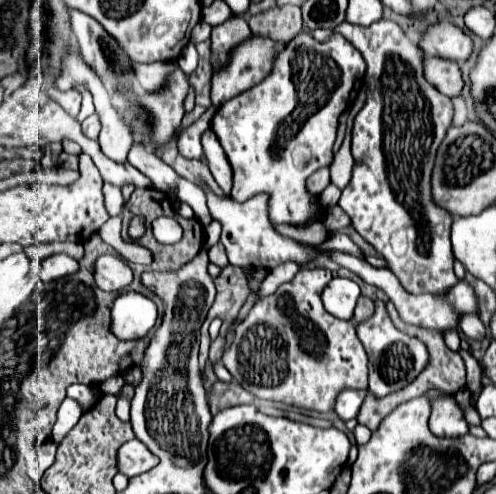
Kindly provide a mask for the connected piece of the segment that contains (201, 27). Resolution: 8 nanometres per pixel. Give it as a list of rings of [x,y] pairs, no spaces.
[[[200,21],[192,30],[190,40],[194,43],[200,43],[210,39],[212,27],[205,23],[204,21]]]

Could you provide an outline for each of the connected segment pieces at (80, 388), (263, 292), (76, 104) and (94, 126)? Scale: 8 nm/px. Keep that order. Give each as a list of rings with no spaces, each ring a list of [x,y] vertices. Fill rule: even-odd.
[[[72,384],[72,386],[68,388],[68,396],[74,398],[74,400],[78,400],[84,408],[90,408],[90,406],[94,404],[94,396],[92,396],[90,388],[84,386],[84,384]]]
[[[286,262],[286,266],[278,266],[278,268],[270,270],[268,276],[262,280],[262,284],[260,284],[260,288],[258,288],[258,300],[264,298],[264,296],[268,296],[268,294],[272,294],[280,284],[292,280],[298,270],[300,270],[298,264],[292,264],[292,266],[290,266],[288,262]]]
[[[50,90],[50,96],[64,108],[64,110],[68,110],[68,112],[78,112],[80,110],[80,96],[74,92],[74,90],[70,90],[70,92],[58,92],[58,90]]]
[[[92,114],[92,116],[88,116],[88,118],[82,122],[82,132],[84,132],[84,136],[88,136],[88,138],[92,138],[92,140],[98,138],[100,128],[102,128],[102,124],[100,124],[100,116],[98,116],[98,114]]]

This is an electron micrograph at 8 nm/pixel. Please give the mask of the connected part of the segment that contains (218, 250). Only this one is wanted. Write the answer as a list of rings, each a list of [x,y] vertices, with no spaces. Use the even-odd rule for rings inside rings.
[[[218,242],[218,244],[214,244],[214,246],[210,248],[208,256],[210,256],[210,262],[218,264],[220,268],[224,268],[224,266],[228,264],[228,258],[226,258],[226,252],[224,252],[224,246],[222,246],[220,242]]]

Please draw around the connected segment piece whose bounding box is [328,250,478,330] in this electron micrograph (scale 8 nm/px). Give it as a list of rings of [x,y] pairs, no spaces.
[[[328,250],[328,254],[342,268],[348,268],[350,272],[358,274],[366,284],[374,284],[376,288],[382,288],[388,294],[388,298],[394,302],[400,318],[404,322],[408,322],[408,324],[430,328],[430,330],[448,330],[448,328],[458,330],[460,328],[458,318],[462,318],[464,314],[478,314],[478,296],[476,296],[474,288],[466,280],[460,280],[456,286],[446,290],[446,294],[410,294],[410,292],[406,292],[402,288],[398,278],[394,278],[394,274],[388,268],[374,268],[366,260],[356,258],[356,256],[348,254],[348,252],[340,252],[340,250]]]

